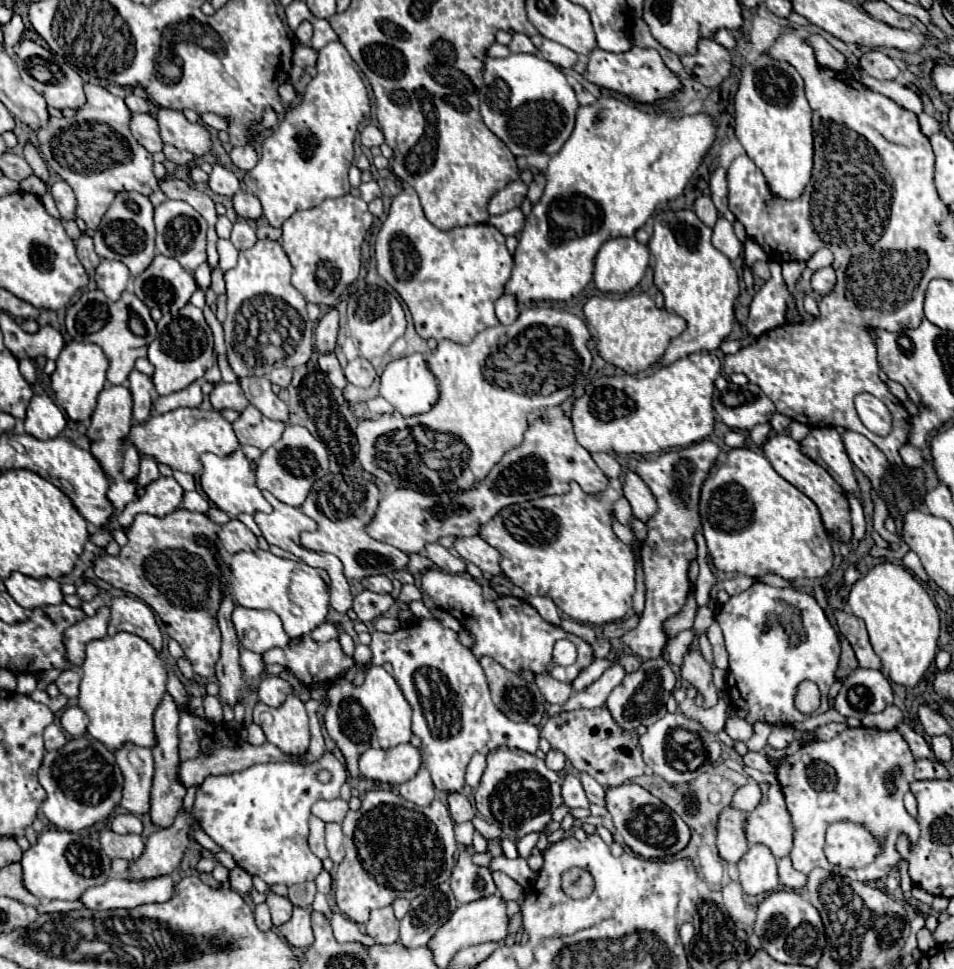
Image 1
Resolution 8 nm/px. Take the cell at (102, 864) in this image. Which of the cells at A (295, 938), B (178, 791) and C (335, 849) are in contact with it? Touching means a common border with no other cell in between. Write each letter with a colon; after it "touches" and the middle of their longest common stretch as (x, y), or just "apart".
A: apart
B: apart
C: apart

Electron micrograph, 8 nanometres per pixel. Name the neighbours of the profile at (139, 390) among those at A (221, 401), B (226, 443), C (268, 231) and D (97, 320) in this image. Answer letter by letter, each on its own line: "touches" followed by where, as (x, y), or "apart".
A: apart
B: touches (144, 420)
C: apart
D: touches (128, 376)

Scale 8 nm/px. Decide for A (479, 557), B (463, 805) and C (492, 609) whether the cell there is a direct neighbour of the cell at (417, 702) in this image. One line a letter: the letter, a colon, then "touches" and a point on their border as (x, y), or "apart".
A: apart
B: touches (453, 792)
C: touches (473, 653)

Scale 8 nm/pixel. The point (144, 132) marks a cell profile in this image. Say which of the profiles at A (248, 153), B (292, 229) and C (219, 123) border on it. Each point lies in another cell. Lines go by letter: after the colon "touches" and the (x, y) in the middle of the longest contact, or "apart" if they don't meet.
A: apart
B: apart
C: apart

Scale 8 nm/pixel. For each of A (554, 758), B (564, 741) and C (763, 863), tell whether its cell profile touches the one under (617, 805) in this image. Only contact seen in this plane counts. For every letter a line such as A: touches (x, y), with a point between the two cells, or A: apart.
A: apart
B: touches (618, 784)
C: apart

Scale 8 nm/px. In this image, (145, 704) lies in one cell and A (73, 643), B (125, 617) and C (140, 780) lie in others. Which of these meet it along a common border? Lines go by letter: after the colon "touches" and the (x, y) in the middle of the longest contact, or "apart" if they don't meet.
A: touches (85, 648)
B: touches (137, 636)
C: touches (133, 744)

